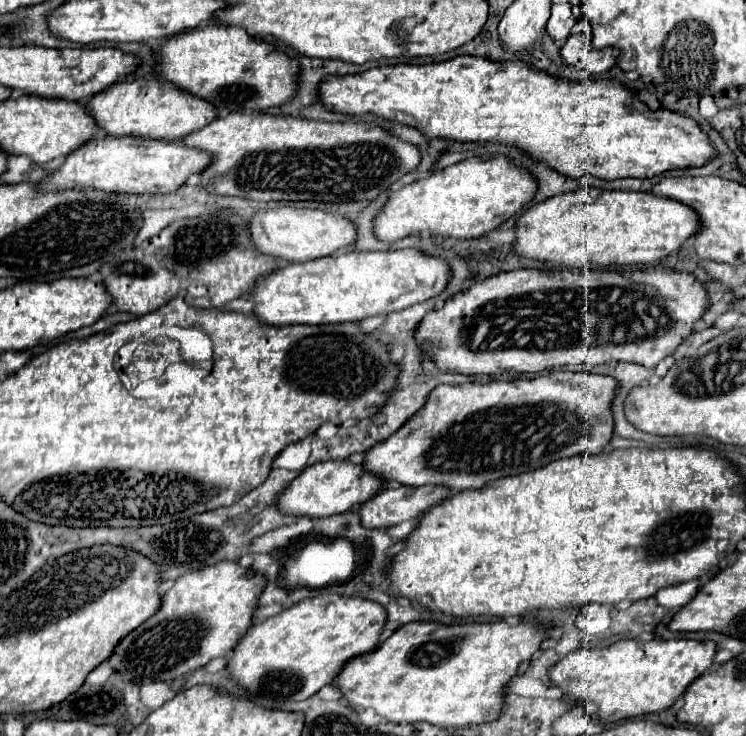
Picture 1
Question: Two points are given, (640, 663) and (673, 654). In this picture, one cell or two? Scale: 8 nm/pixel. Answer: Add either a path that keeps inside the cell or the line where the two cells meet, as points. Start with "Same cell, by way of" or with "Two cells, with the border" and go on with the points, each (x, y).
Same cell, by way of (662, 664)

